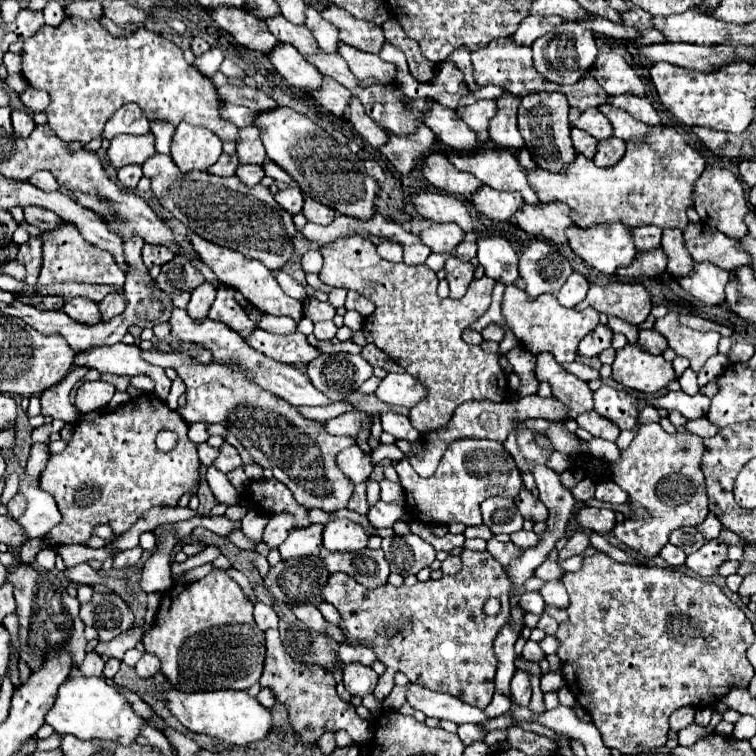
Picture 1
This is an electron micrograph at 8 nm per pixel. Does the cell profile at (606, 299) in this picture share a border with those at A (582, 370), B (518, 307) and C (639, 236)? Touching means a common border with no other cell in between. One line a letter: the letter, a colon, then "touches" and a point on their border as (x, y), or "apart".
A: apart
B: touches (587, 307)
C: apart

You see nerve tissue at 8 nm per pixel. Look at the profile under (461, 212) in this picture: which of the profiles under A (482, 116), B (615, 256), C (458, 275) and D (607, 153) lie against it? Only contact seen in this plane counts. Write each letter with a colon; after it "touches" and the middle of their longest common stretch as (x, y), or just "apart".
A: apart
B: apart
C: apart
D: apart

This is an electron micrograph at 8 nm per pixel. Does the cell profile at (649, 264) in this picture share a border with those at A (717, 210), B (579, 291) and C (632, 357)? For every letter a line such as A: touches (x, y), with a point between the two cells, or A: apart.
A: apart
B: apart
C: apart

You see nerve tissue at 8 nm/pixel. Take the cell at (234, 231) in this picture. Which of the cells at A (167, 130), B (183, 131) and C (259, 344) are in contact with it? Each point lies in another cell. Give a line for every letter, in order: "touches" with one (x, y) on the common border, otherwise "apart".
A: touches (162, 153)
B: touches (185, 171)
C: apart

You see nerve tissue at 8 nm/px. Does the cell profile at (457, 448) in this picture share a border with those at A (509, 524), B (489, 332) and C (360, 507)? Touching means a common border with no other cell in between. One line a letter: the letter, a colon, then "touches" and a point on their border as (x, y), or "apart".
A: touches (491, 497)
B: apart
C: apart

